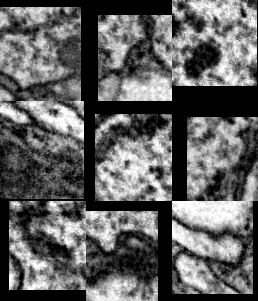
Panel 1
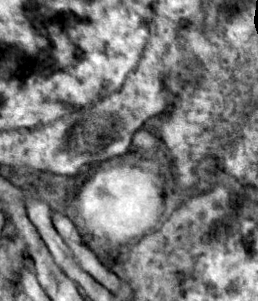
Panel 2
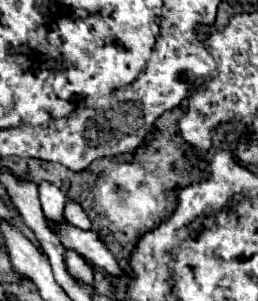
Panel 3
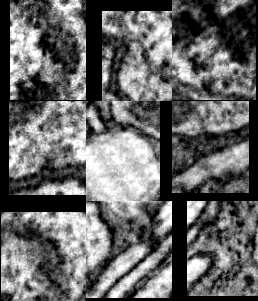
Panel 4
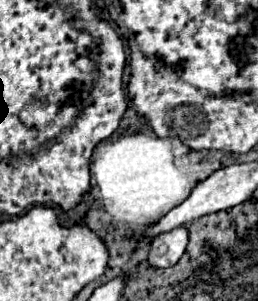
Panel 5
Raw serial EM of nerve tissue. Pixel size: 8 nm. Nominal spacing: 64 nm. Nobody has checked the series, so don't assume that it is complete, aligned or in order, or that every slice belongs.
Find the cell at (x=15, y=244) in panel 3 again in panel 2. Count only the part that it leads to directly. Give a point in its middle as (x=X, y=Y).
(x=31, y=284)

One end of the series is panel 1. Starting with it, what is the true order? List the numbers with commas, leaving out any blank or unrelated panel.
1, 5, 4, 2, 3

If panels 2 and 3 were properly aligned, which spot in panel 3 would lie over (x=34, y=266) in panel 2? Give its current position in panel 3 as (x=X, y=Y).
(x=50, y=262)

